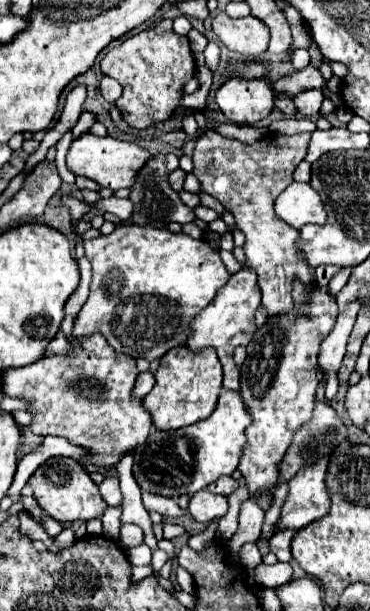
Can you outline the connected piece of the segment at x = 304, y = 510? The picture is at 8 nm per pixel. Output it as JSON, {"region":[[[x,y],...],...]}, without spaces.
{"region":[[[328,459],[306,465],[288,483],[288,497],[284,499],[278,531],[302,529],[316,519],[322,519],[330,509],[330,497],[324,485]]]}

